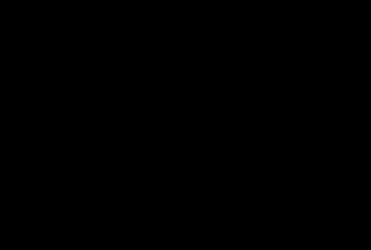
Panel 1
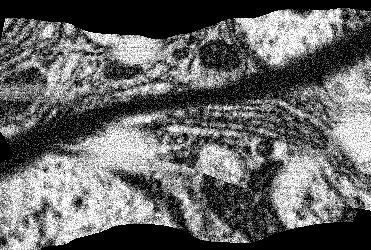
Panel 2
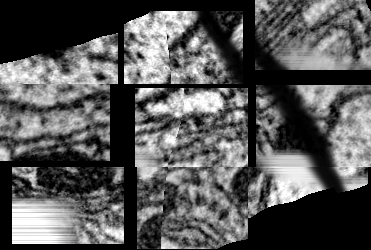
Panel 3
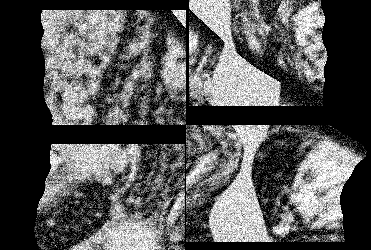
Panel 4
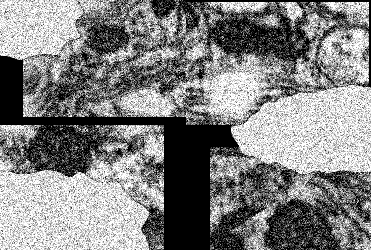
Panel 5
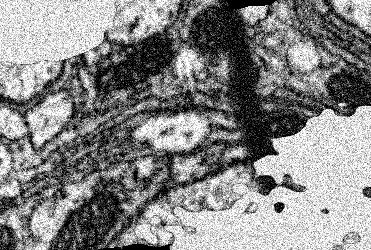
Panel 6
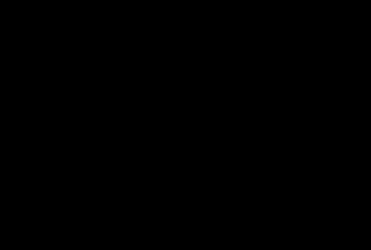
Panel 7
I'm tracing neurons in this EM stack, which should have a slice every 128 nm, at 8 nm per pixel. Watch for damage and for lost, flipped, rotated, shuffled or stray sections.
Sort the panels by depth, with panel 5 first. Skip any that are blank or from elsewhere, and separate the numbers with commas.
5, 2, 4, 3, 6

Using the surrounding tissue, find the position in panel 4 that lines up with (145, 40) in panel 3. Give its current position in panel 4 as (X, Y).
(68, 85)

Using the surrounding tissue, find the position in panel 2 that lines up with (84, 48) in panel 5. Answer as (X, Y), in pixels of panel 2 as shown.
(93, 67)

